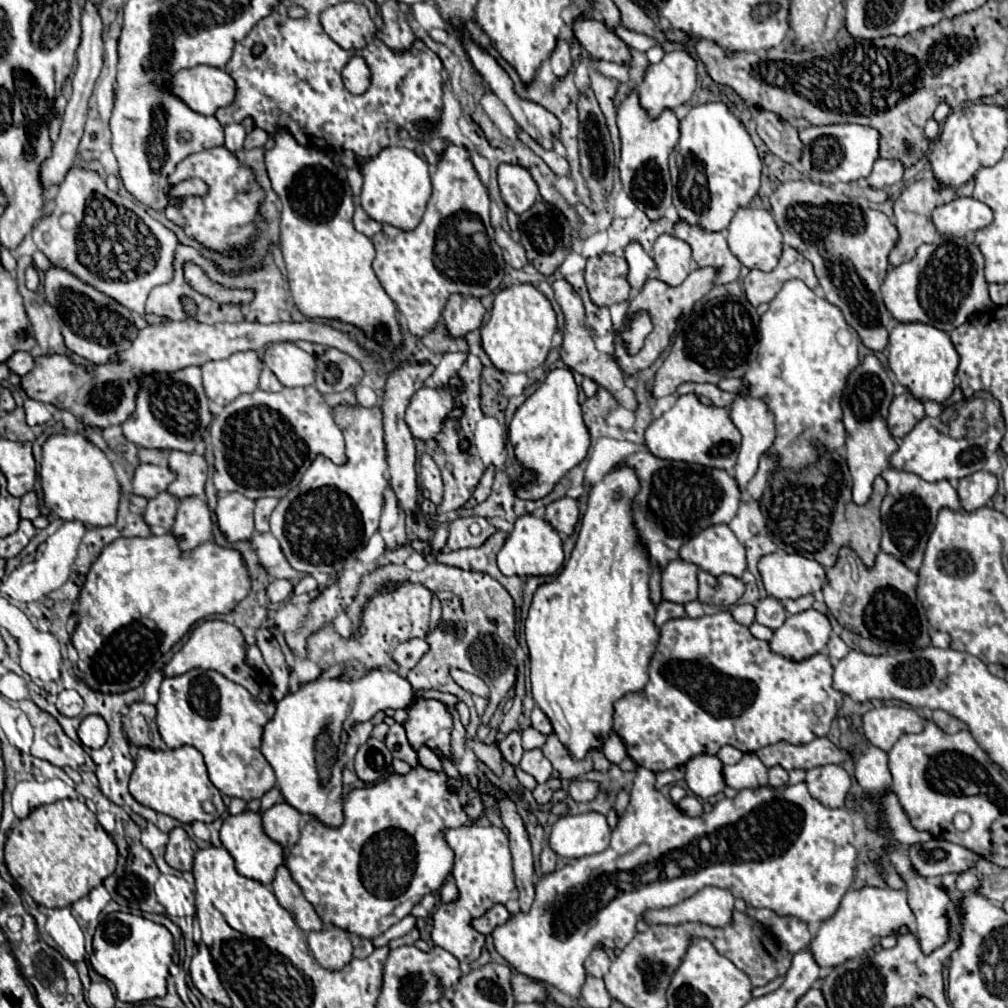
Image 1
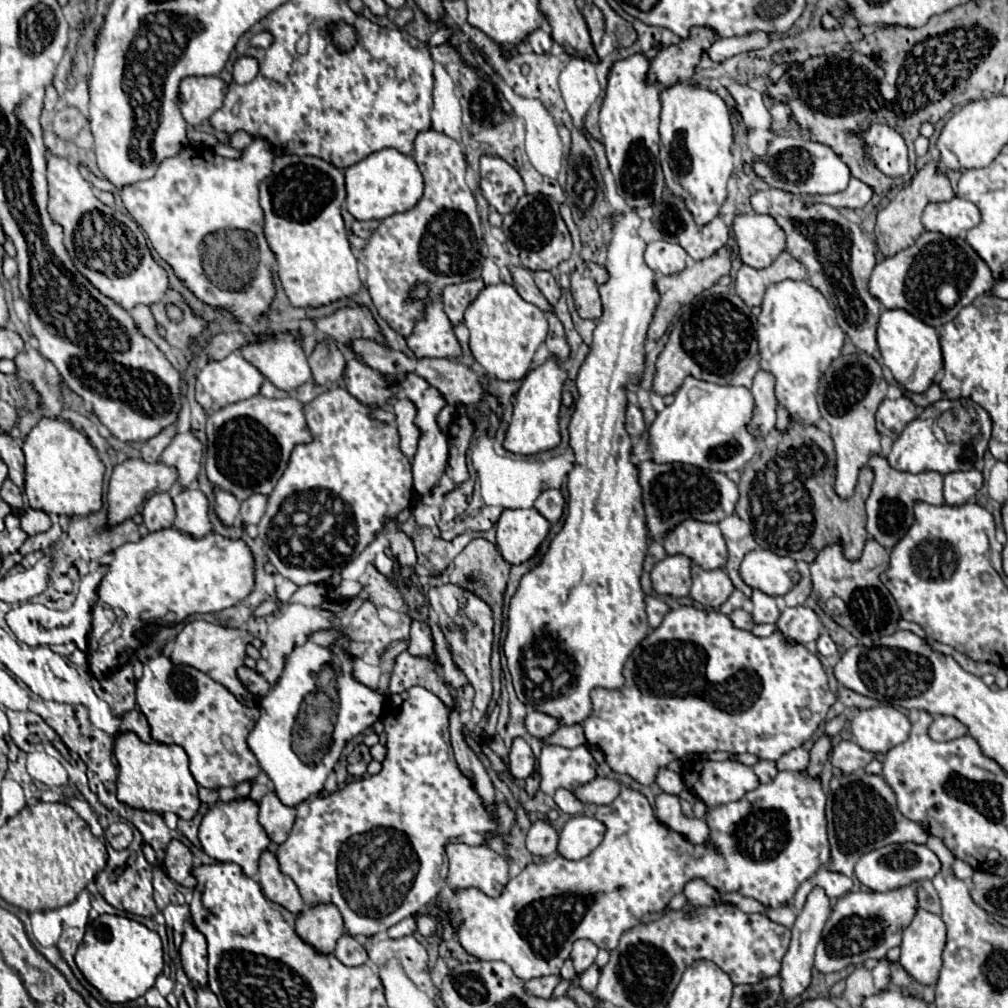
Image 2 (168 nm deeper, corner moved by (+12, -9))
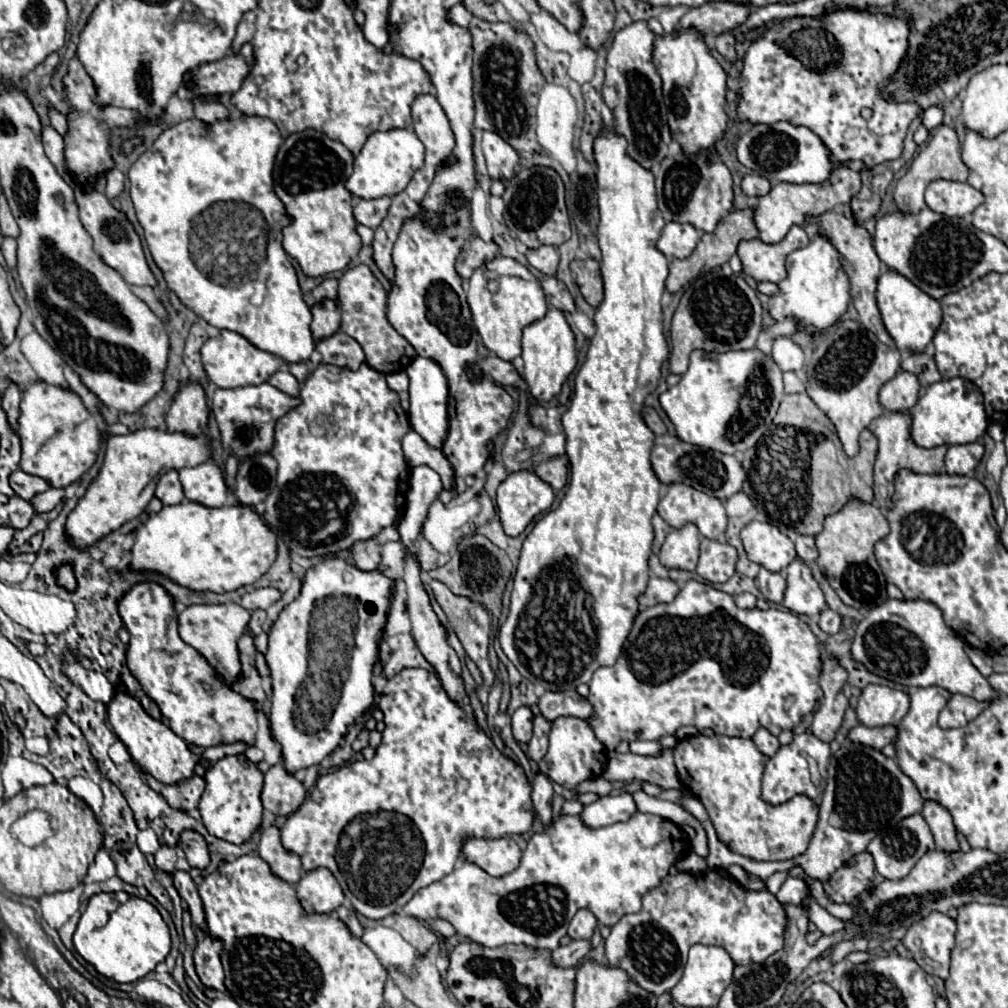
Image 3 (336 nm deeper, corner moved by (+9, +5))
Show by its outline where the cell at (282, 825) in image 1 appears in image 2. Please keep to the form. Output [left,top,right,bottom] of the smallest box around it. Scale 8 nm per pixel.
[260,792,296,844]

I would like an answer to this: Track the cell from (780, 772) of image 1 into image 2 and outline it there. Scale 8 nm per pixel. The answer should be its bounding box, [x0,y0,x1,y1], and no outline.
[754,760,778,784]

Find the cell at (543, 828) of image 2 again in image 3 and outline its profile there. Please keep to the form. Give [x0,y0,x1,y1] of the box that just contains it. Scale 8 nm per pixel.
[531,774,553,824]

